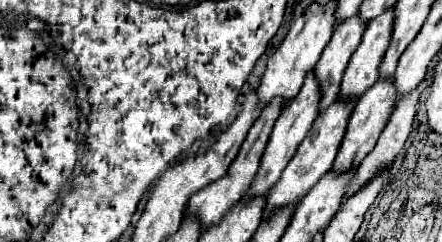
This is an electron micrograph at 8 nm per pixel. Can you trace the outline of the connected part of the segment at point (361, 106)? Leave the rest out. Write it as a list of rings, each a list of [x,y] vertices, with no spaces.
[[[377,81],[355,105],[351,117],[349,117],[349,125],[347,125],[347,131],[345,131],[345,137],[341,141],[341,147],[339,147],[339,153],[337,153],[337,159],[333,163],[333,173],[335,175],[343,175],[355,167],[359,167],[359,163],[373,151],[377,139],[379,139],[379,133],[383,131],[383,127],[387,125],[393,109],[395,109],[395,103],[397,103],[397,93],[395,93],[395,87],[393,87],[393,81]]]

